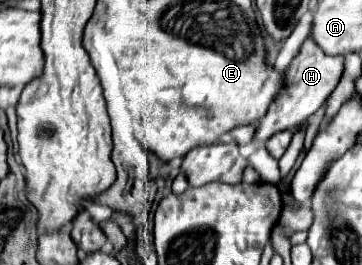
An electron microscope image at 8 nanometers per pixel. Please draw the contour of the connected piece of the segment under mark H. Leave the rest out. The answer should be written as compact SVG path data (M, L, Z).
M308 37L298 53L298 57L290 63L290 67L286 69L286 81L288 81L288 91L284 95L280 95L280 99L276 99L266 117L260 119L256 133L254 133L254 143L266 143L272 135L280 133L280 131L292 131L296 129L302 121L306 121L310 115L314 115L326 101L326 97L334 91L336 83L340 81L344 69L344 59L340 55L330 57L324 55L324 51Z

